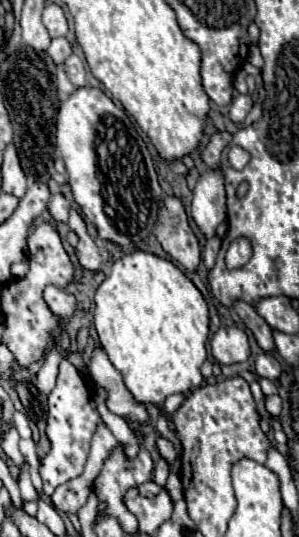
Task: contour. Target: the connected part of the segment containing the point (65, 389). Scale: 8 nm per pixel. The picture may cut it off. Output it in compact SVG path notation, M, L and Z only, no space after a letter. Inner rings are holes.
M69 362L59 364L57 386L49 394L49 414L47 414L47 436L51 440L51 450L39 460L39 474L43 478L43 490L47 496L55 492L57 486L65 484L83 474L83 466L87 462L91 436L95 426L101 422L95 402L89 396L89 388L85 378L77 372L77 368Z

